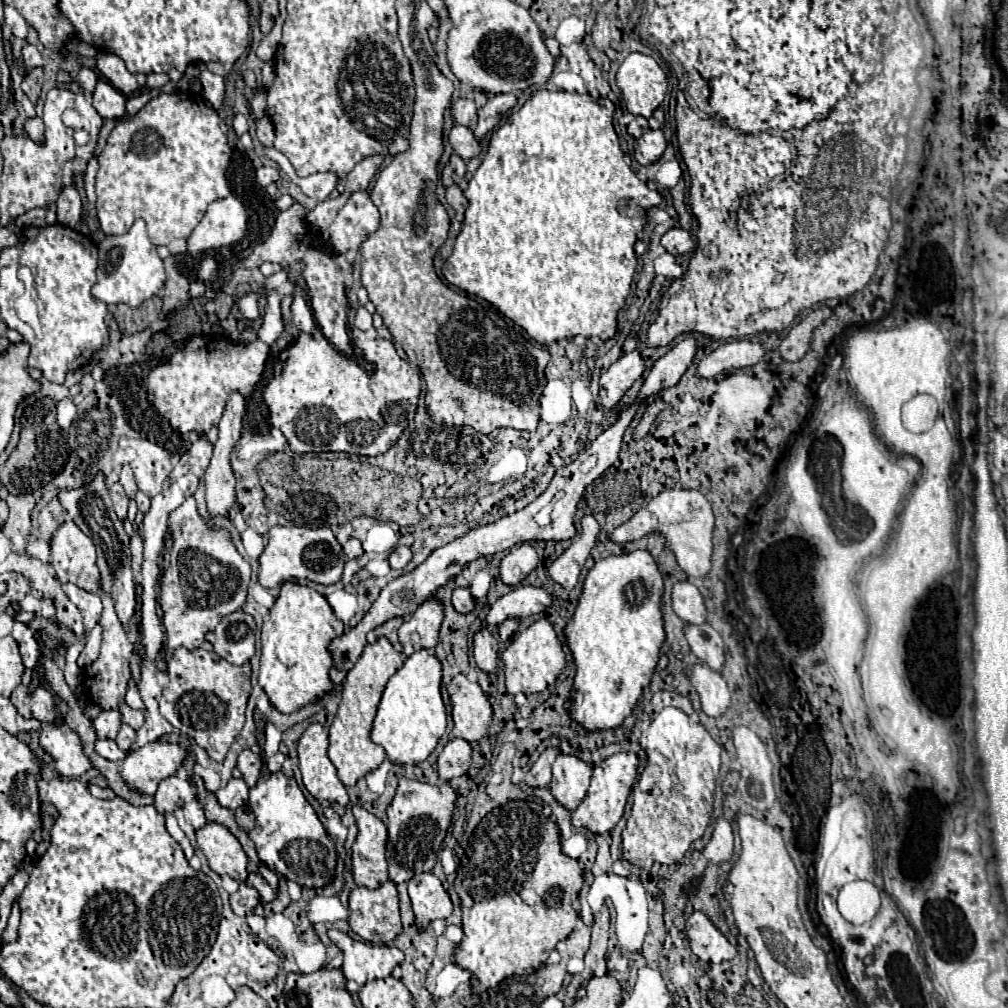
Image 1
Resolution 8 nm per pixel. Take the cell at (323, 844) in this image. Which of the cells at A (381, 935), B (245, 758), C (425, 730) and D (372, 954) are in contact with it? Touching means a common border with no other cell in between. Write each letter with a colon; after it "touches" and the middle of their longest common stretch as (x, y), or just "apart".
A: apart
B: touches (256, 782)
C: apart
D: apart

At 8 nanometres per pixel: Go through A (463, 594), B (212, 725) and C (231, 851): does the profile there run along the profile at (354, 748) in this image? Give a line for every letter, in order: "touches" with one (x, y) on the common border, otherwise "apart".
A: apart
B: apart
C: apart

